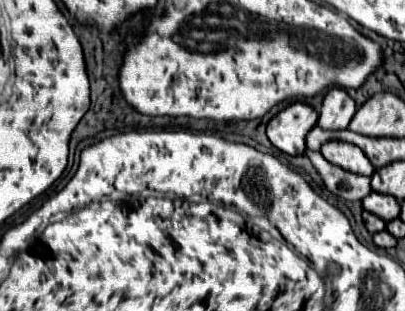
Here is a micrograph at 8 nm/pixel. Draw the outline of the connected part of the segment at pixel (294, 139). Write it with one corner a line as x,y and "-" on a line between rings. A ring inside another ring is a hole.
295,101
267,123
269,141
283,153
301,155
305,151
305,135
317,123
317,111
303,101

